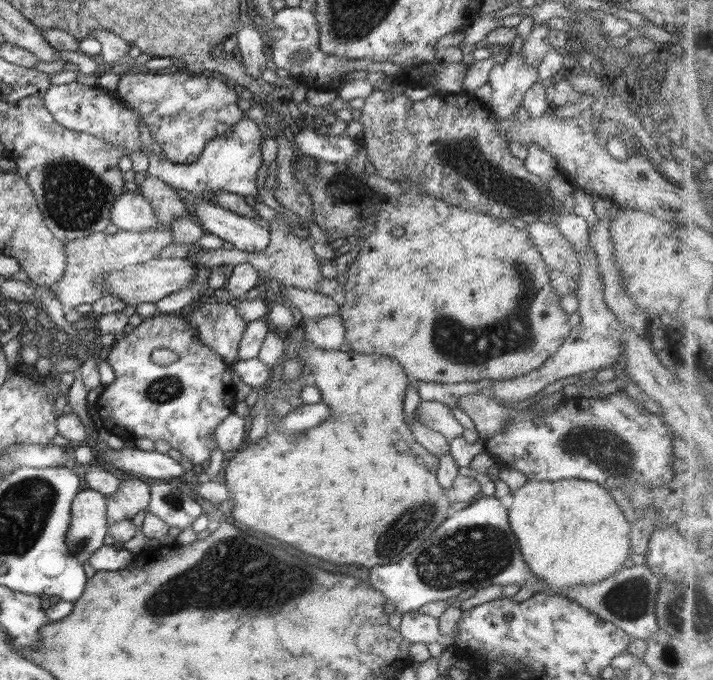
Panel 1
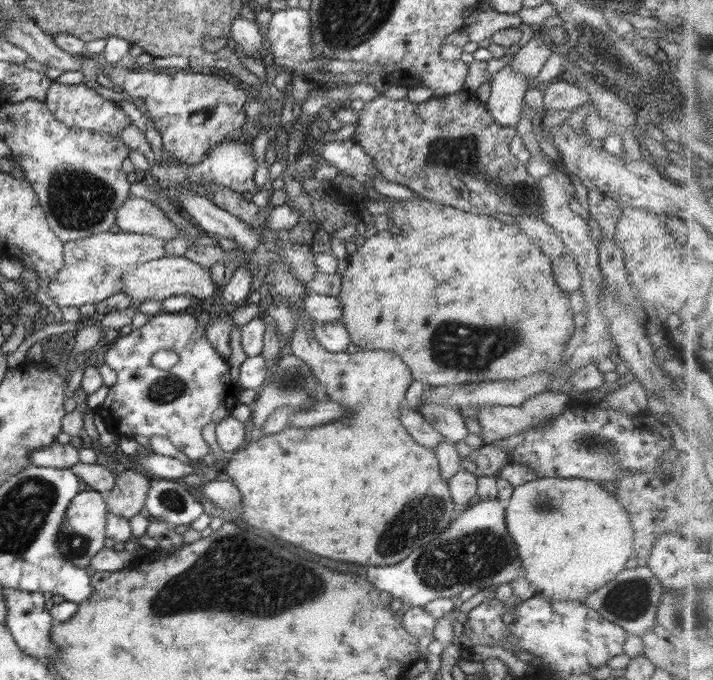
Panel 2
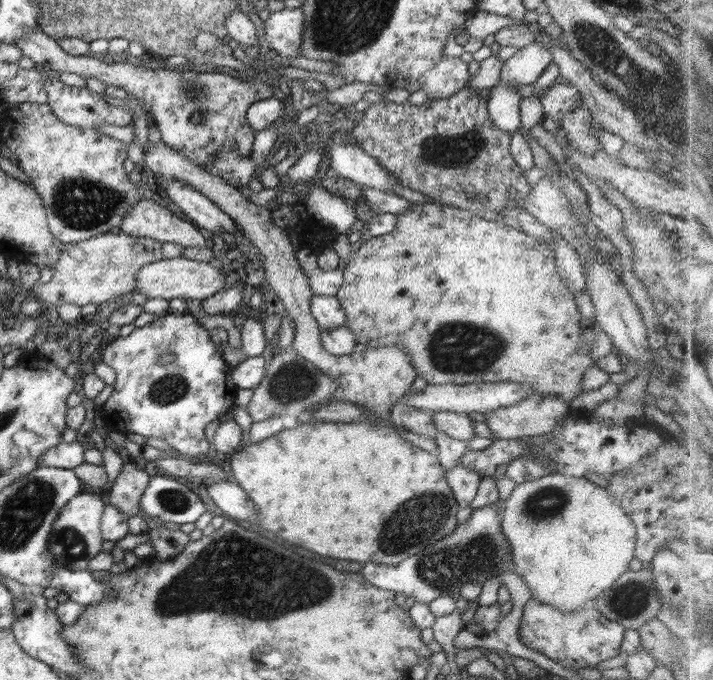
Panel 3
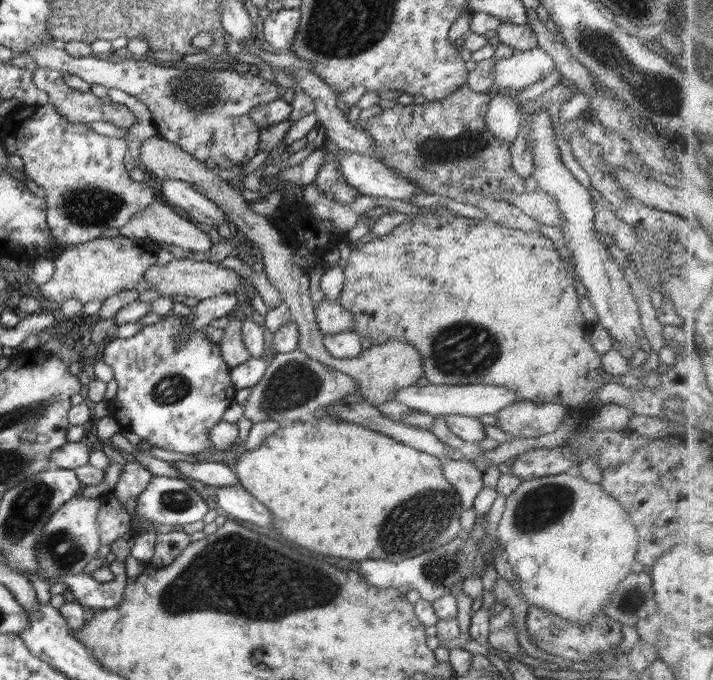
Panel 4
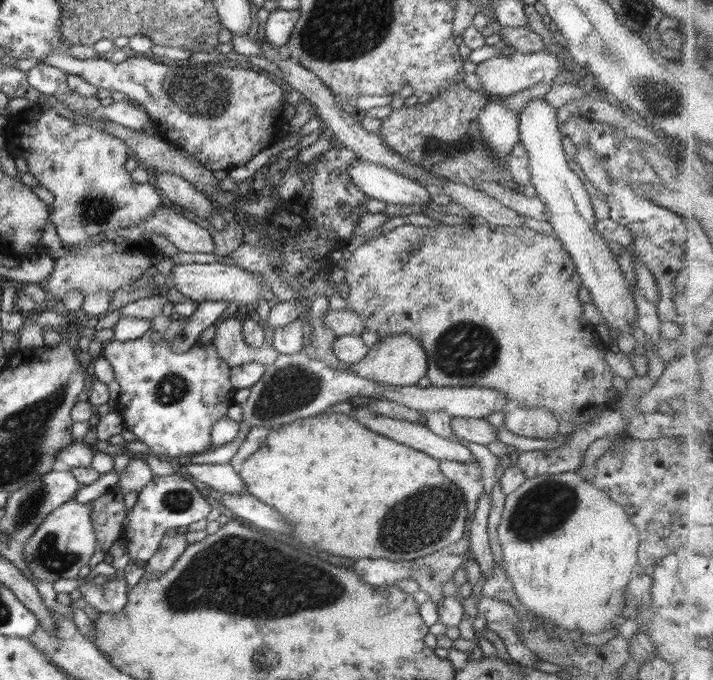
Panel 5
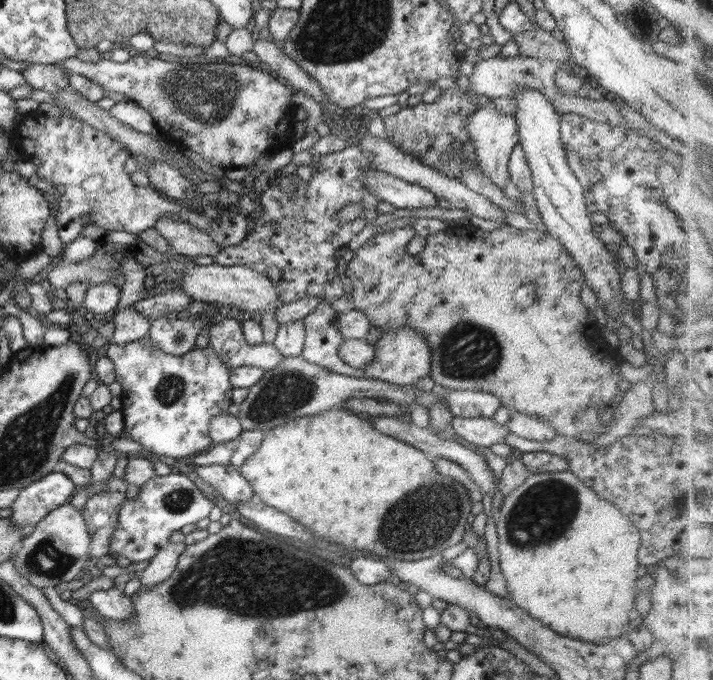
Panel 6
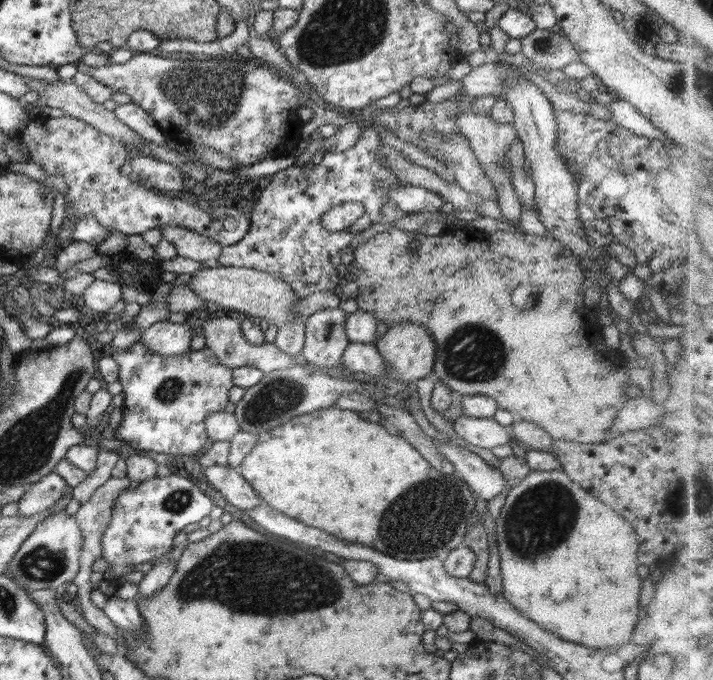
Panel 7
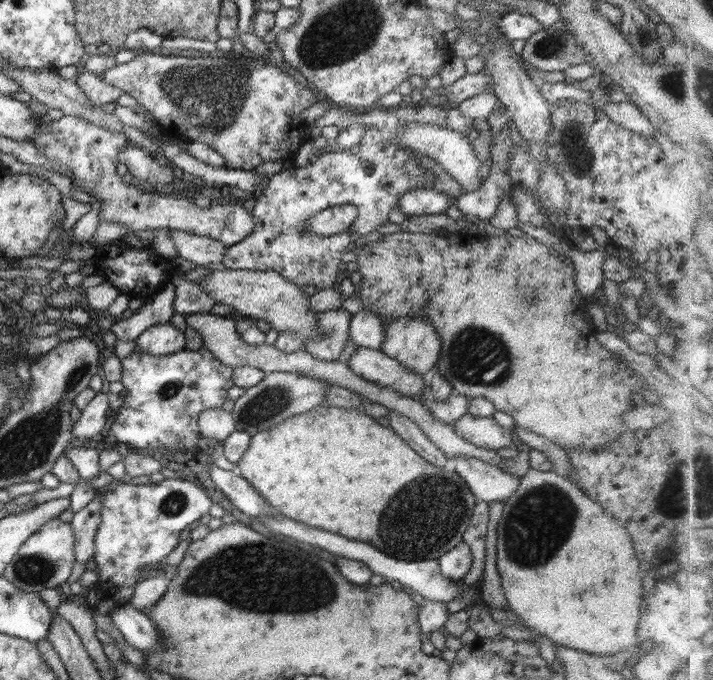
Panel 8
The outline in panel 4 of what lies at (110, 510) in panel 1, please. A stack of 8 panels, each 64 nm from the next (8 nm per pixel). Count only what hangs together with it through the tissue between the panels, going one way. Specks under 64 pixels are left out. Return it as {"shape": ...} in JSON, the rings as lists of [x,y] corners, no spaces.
{"shape":[[[130,458],[123,466],[120,479],[115,484],[114,495],[118,497],[122,506],[125,506],[129,499],[137,501],[138,495],[148,486],[152,478],[152,472],[149,472],[140,462]]]}

